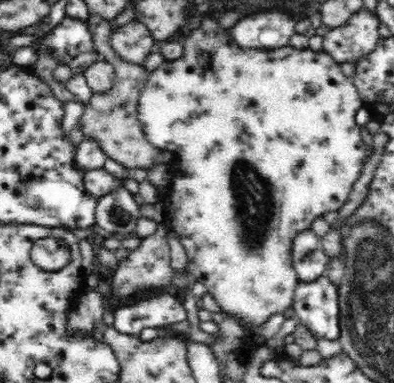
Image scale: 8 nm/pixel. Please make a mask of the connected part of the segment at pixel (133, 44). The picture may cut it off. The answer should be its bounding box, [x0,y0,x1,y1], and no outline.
[111,19,158,66]

